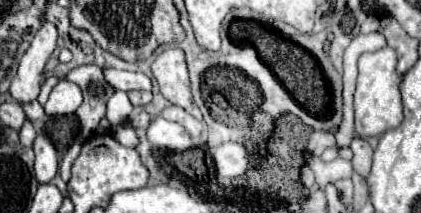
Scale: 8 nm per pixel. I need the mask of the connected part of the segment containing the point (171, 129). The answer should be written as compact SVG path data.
M162 117L152 119L152 123L148 127L148 141L156 149L166 149L166 151L174 151L174 153L192 149L192 141L190 141L190 135L186 133L186 129L178 123L166 121Z

